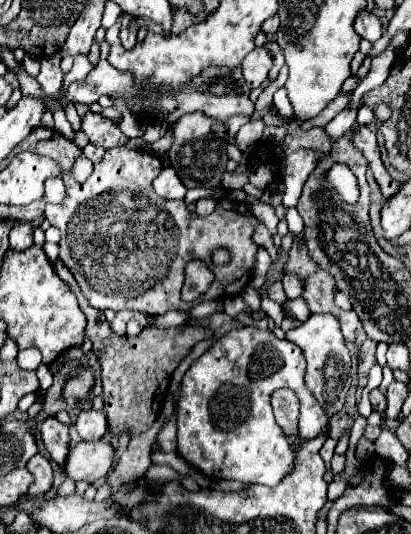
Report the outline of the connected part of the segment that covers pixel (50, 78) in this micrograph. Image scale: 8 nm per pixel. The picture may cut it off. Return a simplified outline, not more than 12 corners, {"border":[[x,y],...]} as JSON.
{"border":[[61,56],[41,58],[37,82],[47,92],[59,92]]}

